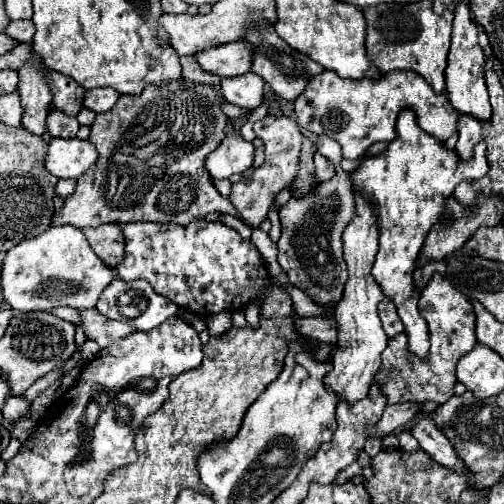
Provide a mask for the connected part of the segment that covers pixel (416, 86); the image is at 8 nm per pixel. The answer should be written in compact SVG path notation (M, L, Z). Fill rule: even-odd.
M322 70L314 78L310 78L308 86L304 88L304 92L294 100L294 112L296 112L298 124L302 128L306 128L308 132L312 132L312 134L328 134L330 138L340 142L342 156L346 160L358 160L360 156L366 154L366 150L372 144L376 144L376 142L390 142L392 138L396 138L394 136L394 126L396 126L398 112L402 108L412 108L416 112L416 120L420 122L420 128L426 130L430 136L438 138L440 142L446 142L448 136L452 136L456 132L458 112L442 96L434 94L434 90L428 86L428 82L424 82L424 78L420 78L420 74L416 74L412 70L388 72L388 74L382 74L380 78L362 78L362 80L346 80L346 78L340 78L332 70ZM332 112L340 116L340 122L338 122L336 128L334 128L334 124L324 122L324 118L328 118Z

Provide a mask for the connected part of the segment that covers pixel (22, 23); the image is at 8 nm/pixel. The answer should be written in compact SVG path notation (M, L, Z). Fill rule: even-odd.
M12 20L6 28L4 34L14 38L16 42L32 42L34 36L34 26L32 20Z

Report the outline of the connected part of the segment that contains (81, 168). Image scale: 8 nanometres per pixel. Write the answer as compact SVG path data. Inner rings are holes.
M52 138L44 168L58 178L78 178L98 158L96 148L88 140L80 138Z

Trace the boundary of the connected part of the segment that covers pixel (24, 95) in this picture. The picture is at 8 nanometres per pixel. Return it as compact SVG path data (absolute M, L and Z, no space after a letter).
M32 50L32 56L28 58L28 62L18 70L20 74L20 82L18 82L18 90L20 90L20 98L22 98L22 108L24 108L24 116L22 116L22 126L26 130L30 130L32 134L44 134L46 132L46 122L44 118L48 116L48 106L52 102L52 90L50 90L50 70L44 66L44 60L40 58L40 54L36 54Z

